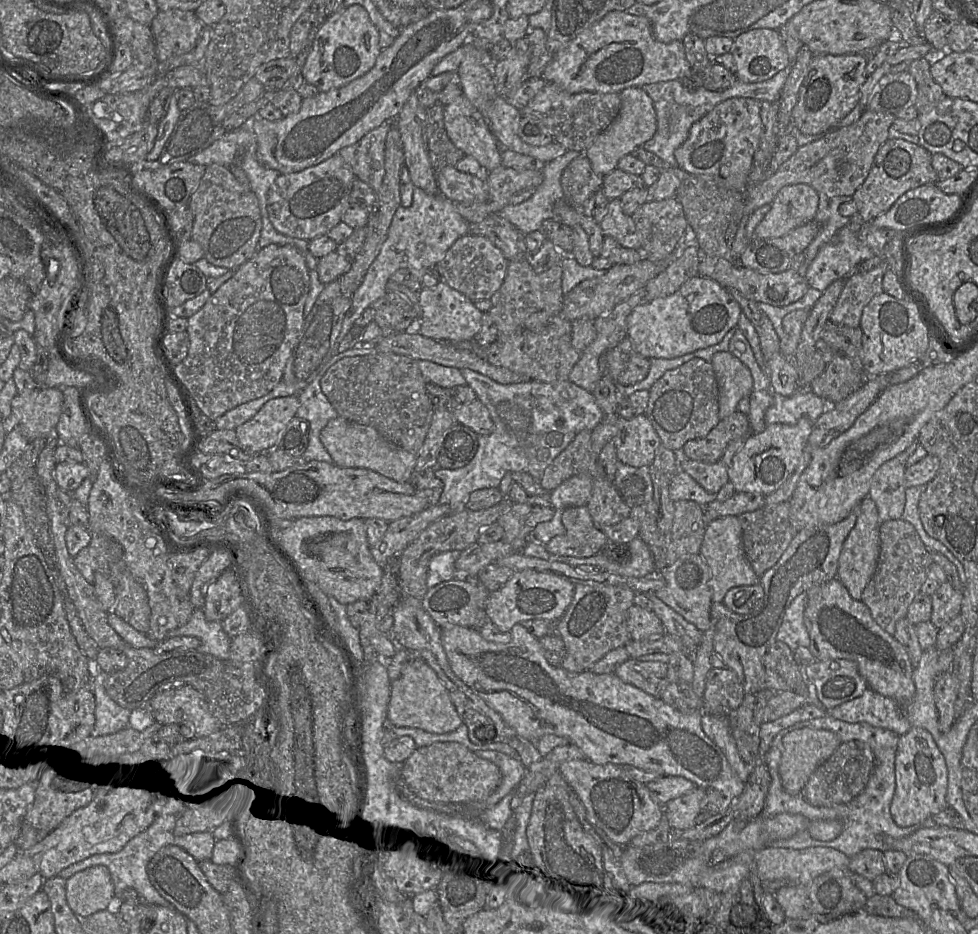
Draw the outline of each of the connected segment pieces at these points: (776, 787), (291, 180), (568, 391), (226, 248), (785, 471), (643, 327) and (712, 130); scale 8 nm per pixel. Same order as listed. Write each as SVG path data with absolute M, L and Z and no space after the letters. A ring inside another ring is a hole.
M828 713L823 717L798 722L781 730L774 738L769 750L763 756L763 759L759 760L767 765L771 776L771 784L766 795L764 808L760 815L773 817L778 814L789 813L800 814L809 820L840 820L843 823L843 830L837 838L830 841L816 840L812 838L806 830L803 830L787 839L777 840L769 847L797 850L811 847L828 847L838 850L848 857L852 857L865 849L876 849L881 852L891 850L890 846L884 842L885 836L894 839L903 838L922 828L920 825L899 827L893 821L890 814L890 804L895 791L895 755L899 737L899 735L891 730L874 727L865 722L848 723L835 719ZM804 727L830 730L838 736L841 743L859 740L870 746L875 758L874 768L864 790L850 802L831 807L815 807L807 803L800 794L793 796L783 789L779 775L782 740L788 732Z
M339 154L302 171L280 174L267 195L267 211L272 225L283 235L307 241L327 235L341 222L350 204L349 196L355 179L350 166Z
M462 368L460 372L477 398L488 408L494 430L489 435L478 435L477 451L466 466L458 469L435 466L434 474L444 484L439 503L448 504L452 513L466 509L473 491L498 488L506 473L526 472L540 481L545 469L576 434L582 430L592 431L604 418L593 393L569 380L501 384L468 368Z
M207 166L188 207L194 217L191 239L200 244L210 264L228 270L238 269L258 251L262 229L259 201L251 189L243 188L229 167Z
M802 417L795 425L767 424L762 432L750 433L727 469L729 482L735 491L767 495L778 489L797 467L813 423L807 417Z
M697 275L675 293L635 307L627 317L627 337L643 357L676 358L720 343L730 329L737 327L741 313L729 290L711 278Z
M734 97L716 105L695 122L686 141L675 150L677 166L691 174L712 177L730 190L744 192L763 130L761 101Z

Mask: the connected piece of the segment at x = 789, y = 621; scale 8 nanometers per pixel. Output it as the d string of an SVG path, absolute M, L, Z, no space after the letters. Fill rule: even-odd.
M807 591L793 599L777 632L777 640L787 644L792 651L801 646L808 648L810 645L810 636L804 623L807 601Z

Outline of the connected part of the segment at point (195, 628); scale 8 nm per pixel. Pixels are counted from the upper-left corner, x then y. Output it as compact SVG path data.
M204 607L195 609L189 621L182 627L168 633L168 638L175 636L194 636L200 639L201 645L196 649L221 660L231 660L230 645L232 639L223 630L222 621L208 621L205 617Z

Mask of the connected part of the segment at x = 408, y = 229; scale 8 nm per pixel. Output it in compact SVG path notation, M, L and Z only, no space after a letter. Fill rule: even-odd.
M415 187L412 204L409 207L400 205L397 208L380 253L368 268L360 286L353 293L351 300L354 304L344 318L352 310L354 310L354 317L358 318L367 307L372 306L376 300L384 296L390 277L400 268L436 267L455 241L469 232L470 223L456 212L454 201L440 193L430 195Z

